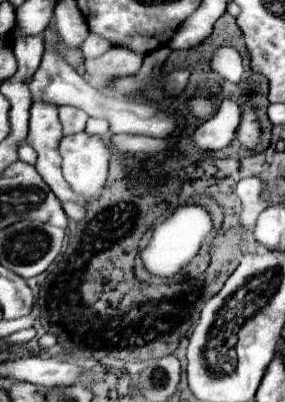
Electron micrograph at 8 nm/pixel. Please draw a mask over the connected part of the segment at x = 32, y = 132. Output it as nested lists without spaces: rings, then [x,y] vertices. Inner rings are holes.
[[[33,100],[29,114],[31,118],[27,144],[33,146],[33,150],[37,152],[37,172],[61,202],[73,200],[83,204],[81,198],[77,198],[73,190],[69,190],[69,184],[61,174],[61,154],[57,146],[63,138],[63,132],[57,116],[57,106],[45,100]]]

